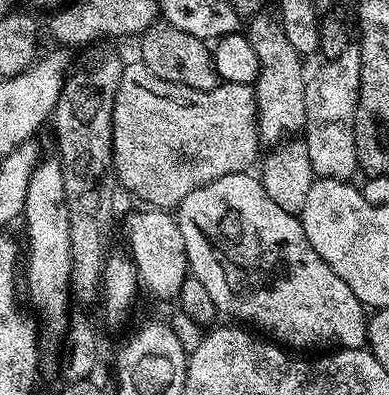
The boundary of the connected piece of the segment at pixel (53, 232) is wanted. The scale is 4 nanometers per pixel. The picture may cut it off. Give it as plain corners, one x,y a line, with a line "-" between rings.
43,157
32,172
26,192
23,221
26,220
26,236
28,238
28,268
26,270
26,286
33,306
42,314
52,332
63,333
69,325
68,310
72,305
71,280
72,280
72,249
70,248
70,220
69,209
66,208
65,184
59,157

